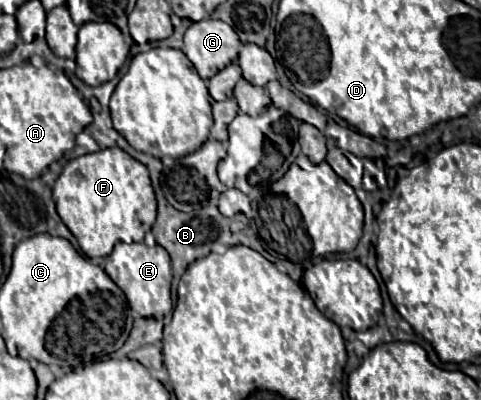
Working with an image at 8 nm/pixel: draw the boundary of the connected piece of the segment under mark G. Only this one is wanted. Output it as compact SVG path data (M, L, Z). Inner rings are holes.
M203 19L191 23L185 33L183 53L189 57L201 79L211 79L215 73L235 61L241 41L237 33L219 19Z

